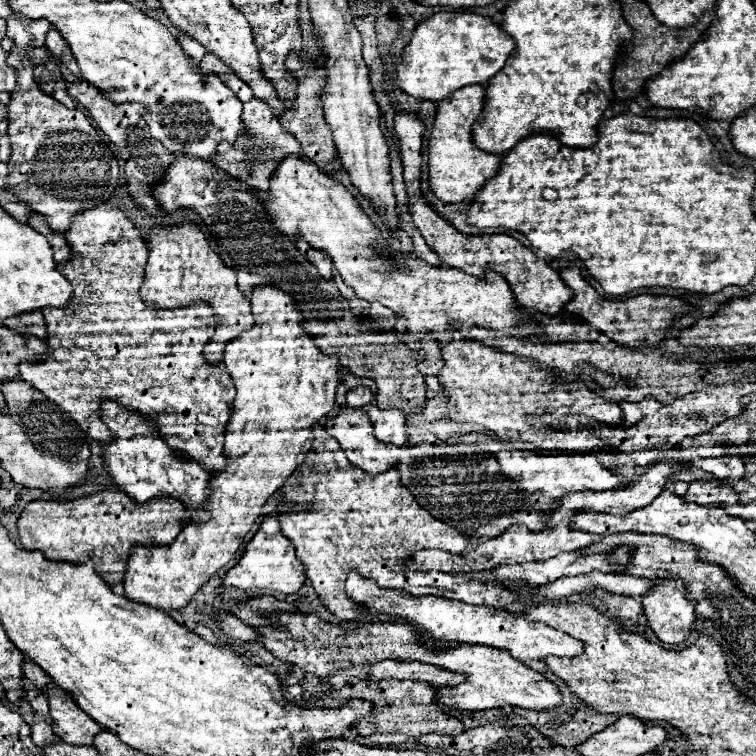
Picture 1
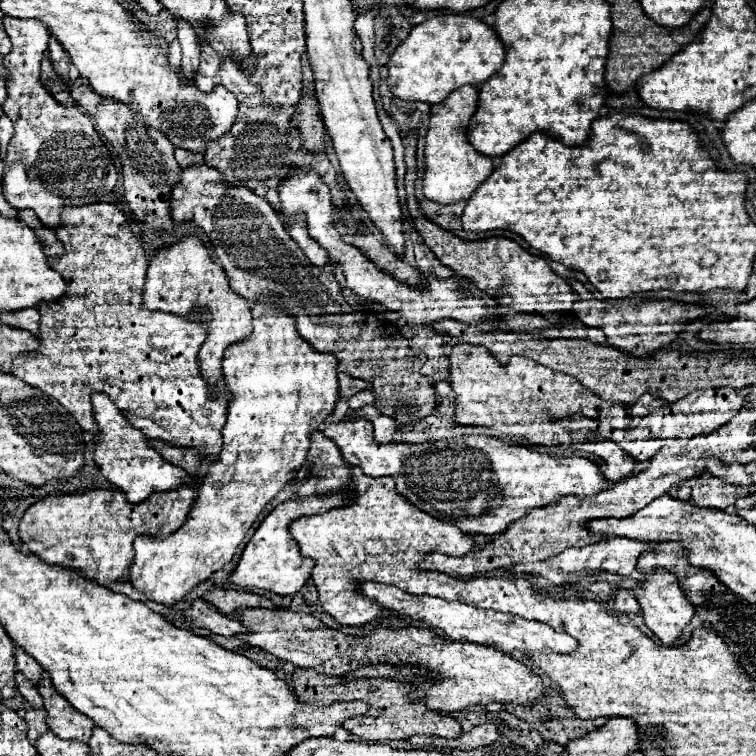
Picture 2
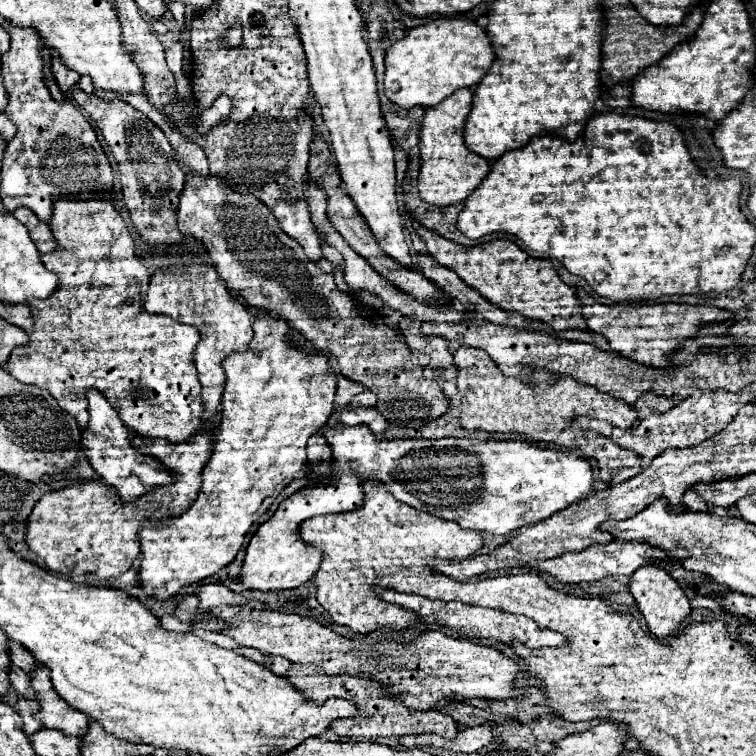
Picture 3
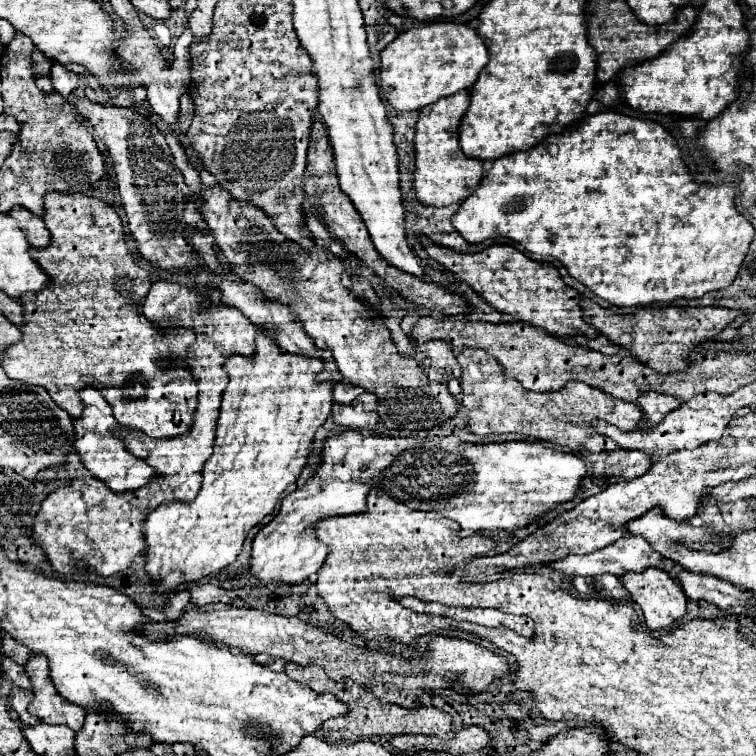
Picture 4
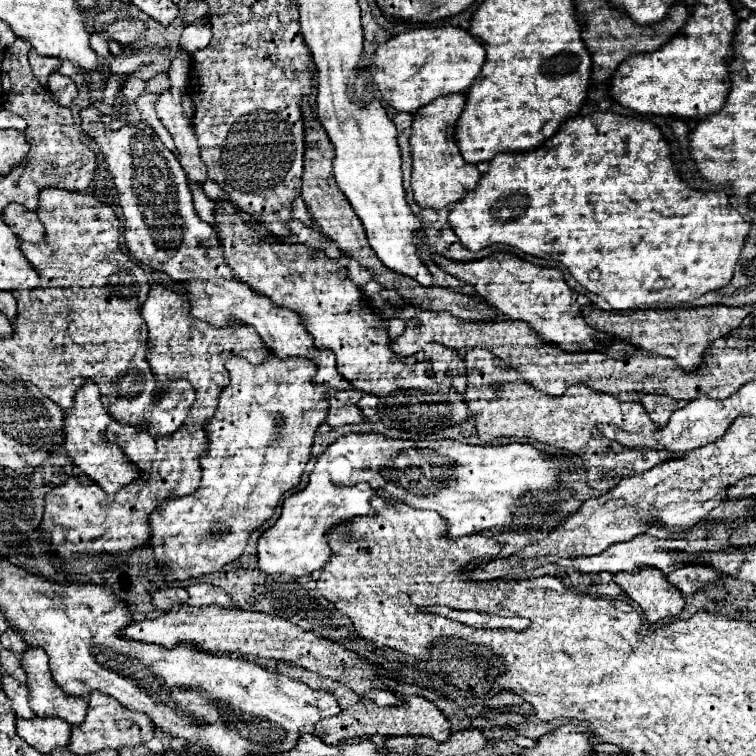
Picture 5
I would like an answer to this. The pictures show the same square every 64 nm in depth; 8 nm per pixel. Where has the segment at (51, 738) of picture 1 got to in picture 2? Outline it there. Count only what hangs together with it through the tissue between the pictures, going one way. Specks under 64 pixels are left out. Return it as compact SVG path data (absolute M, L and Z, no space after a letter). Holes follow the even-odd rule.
M26 706L24 720L26 720L26 724L28 724L28 738L30 738L32 744L34 744L34 742L40 738L40 734L44 734L44 730L48 730L46 720L44 720L44 710Z

